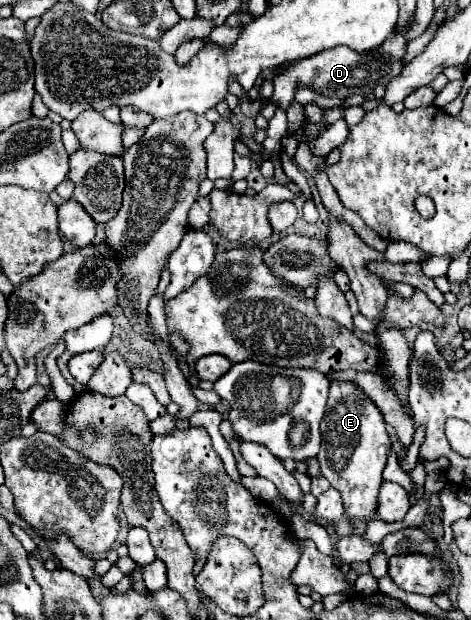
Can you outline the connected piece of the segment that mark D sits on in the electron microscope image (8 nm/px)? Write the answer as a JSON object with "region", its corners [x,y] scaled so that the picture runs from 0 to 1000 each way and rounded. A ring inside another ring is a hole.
{"region":[[[858,47],[837,50],[807,79],[798,82],[781,82],[781,85],[756,85],[739,76],[709,76],[684,85],[671,85],[654,95],[637,95],[628,102],[616,102],[611,108],[599,108],[594,118],[582,121],[577,134],[582,134],[582,150],[569,163],[556,160],[535,160],[501,131],[488,131],[488,150],[501,153],[510,160],[510,179],[518,189],[527,192],[544,192],[556,179],[556,173],[565,166],[582,166],[582,169],[620,169],[624,163],[624,150],[633,140],[658,140],[667,144],[675,153],[692,153],[692,156],[718,156],[730,160],[739,153],[773,153],[786,150],[798,137],[820,137],[824,131],[832,131],[841,121],[849,121],[854,115],[854,92],[858,92],[858,79],[862,79],[862,63],[858,63]]]}

